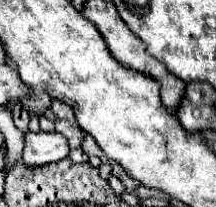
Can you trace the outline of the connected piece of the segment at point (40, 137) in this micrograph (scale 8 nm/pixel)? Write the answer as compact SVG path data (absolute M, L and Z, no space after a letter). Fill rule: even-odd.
M26 133L26 147L22 159L28 165L46 165L66 159L70 153L68 141L60 133Z

